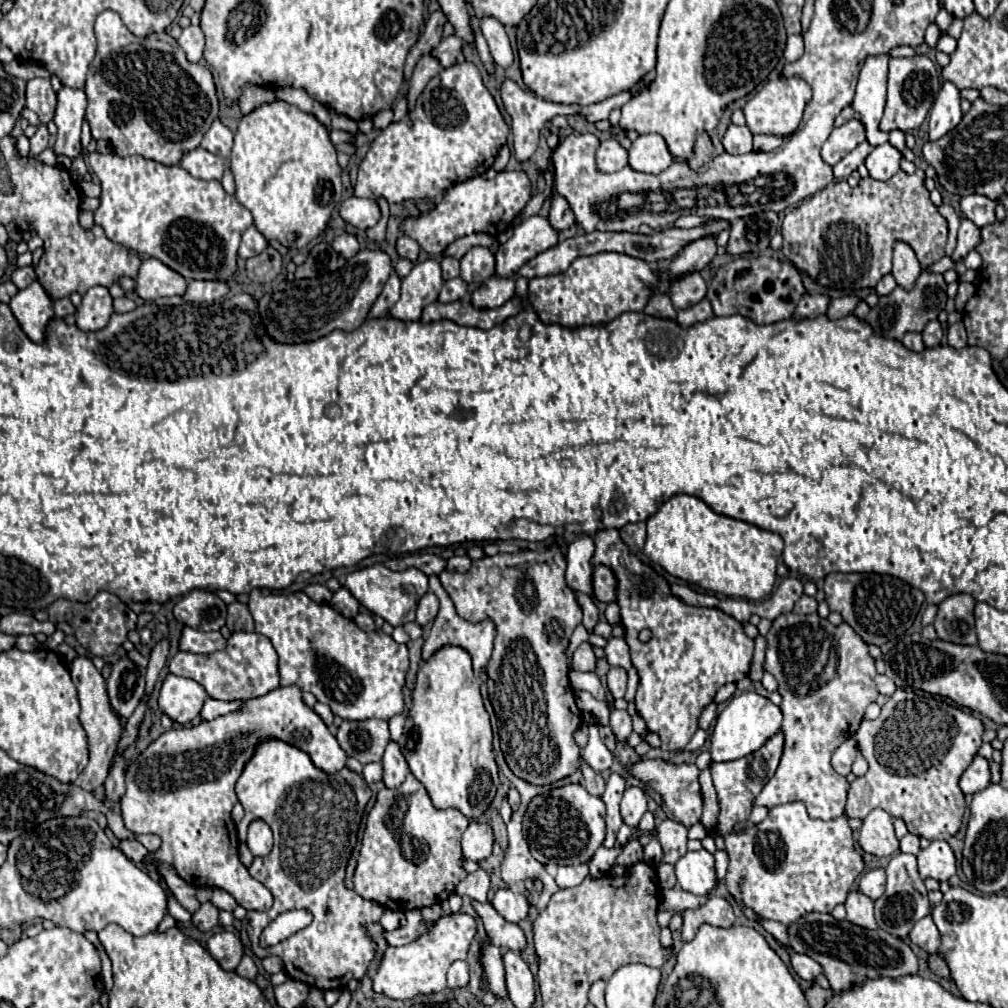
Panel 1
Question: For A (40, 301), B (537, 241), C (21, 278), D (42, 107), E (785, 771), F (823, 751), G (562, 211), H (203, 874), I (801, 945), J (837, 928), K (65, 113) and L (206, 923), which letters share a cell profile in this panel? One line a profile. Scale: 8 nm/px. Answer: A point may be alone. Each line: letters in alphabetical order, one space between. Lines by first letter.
A
B
C
D
E F
G
H
I J
K
L

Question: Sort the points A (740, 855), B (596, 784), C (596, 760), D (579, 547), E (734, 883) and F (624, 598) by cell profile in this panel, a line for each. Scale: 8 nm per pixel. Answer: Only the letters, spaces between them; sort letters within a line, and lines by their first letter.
A E
B
C
D
F

